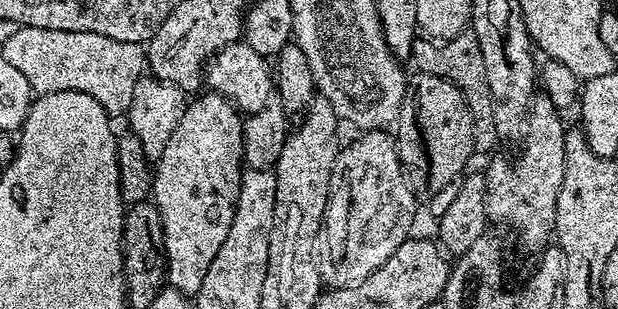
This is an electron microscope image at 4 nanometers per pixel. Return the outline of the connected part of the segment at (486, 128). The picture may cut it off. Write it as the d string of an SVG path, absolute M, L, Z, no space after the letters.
M458 35L444 43L434 43L429 39L414 40L411 61L417 64L416 68L420 72L442 77L465 96L465 107L471 118L472 148L474 150L491 148L493 141L495 142L493 108L489 103L487 79L483 71L483 55L475 38L472 35Z

